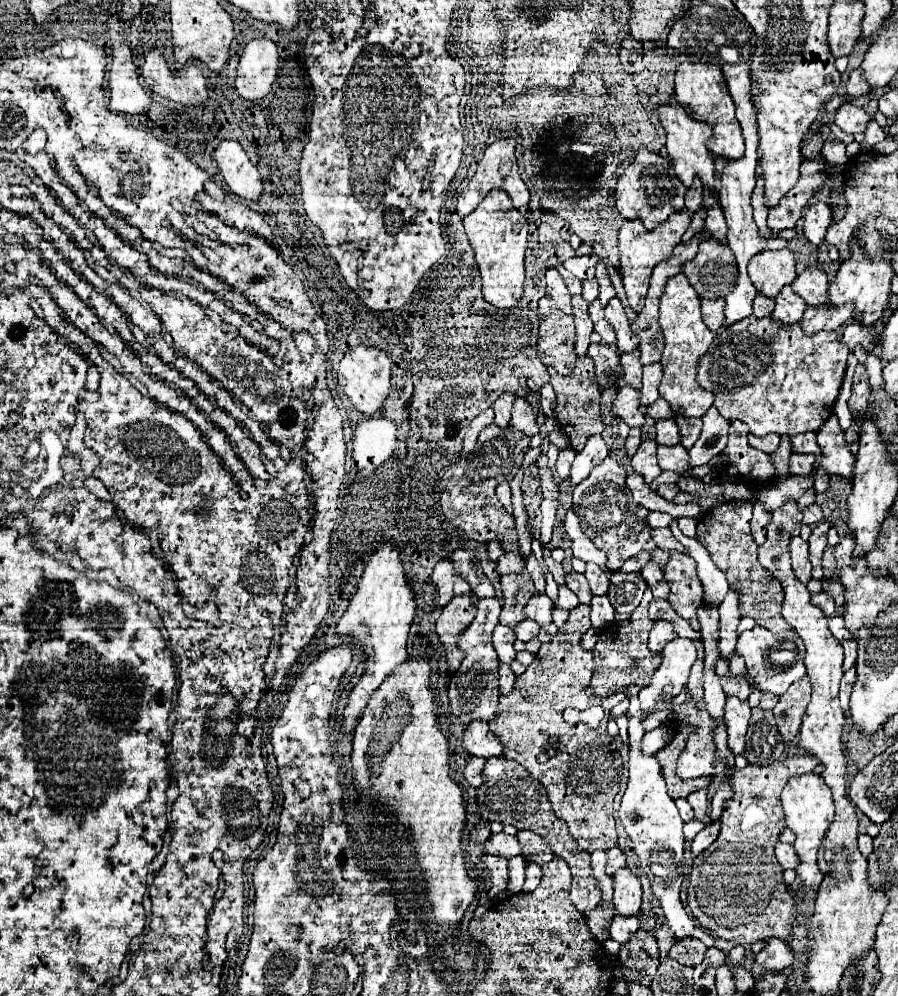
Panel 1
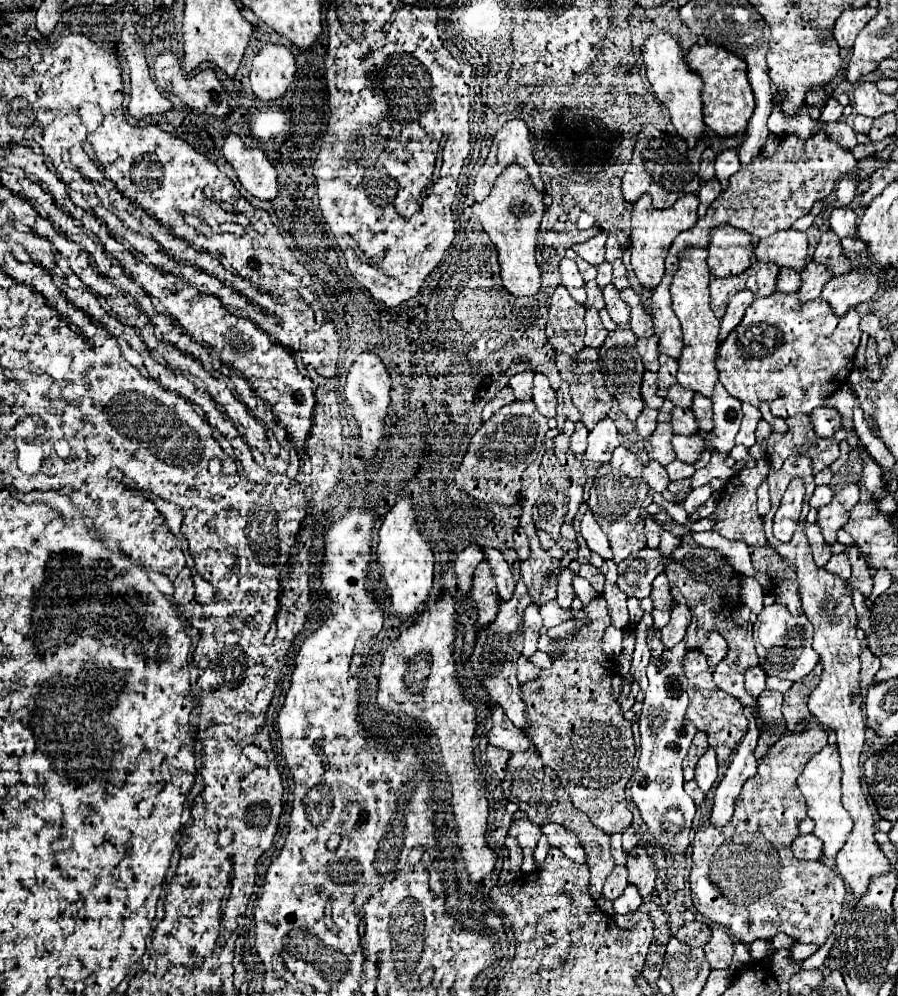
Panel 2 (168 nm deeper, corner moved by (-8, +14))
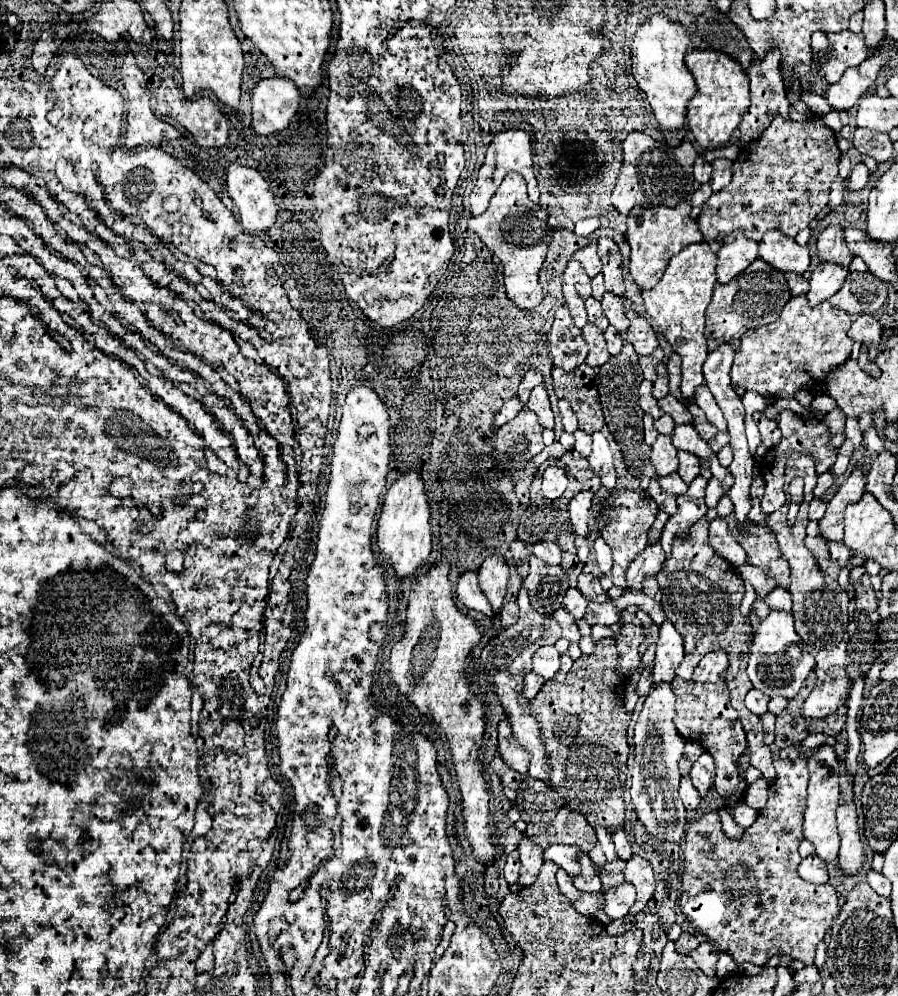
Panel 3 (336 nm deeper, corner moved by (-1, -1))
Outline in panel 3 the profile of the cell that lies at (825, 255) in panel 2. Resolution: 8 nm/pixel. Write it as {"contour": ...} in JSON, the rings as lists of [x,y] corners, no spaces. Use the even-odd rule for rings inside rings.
{"contour":[[[829,226],[825,228],[817,238],[817,254],[821,262],[833,262],[847,268],[853,260],[853,254],[847,250],[843,240],[843,228],[841,226]]]}

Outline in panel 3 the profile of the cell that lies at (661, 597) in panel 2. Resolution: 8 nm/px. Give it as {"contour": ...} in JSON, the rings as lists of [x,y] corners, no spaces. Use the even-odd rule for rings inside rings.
{"contour":[[[655,577],[645,578],[643,582],[643,592],[653,600],[657,600],[657,602],[661,602],[662,594],[659,588],[658,582]]]}

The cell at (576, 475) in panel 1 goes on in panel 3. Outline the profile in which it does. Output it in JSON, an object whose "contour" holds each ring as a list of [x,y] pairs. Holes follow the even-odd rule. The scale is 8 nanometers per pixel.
{"contour":[[[603,432],[593,434],[593,450],[587,460],[593,468],[593,472],[601,478],[601,484],[609,490],[615,488],[617,476],[615,476],[615,466],[613,466],[613,452],[611,452],[611,446],[609,446],[607,438],[603,436]]]}

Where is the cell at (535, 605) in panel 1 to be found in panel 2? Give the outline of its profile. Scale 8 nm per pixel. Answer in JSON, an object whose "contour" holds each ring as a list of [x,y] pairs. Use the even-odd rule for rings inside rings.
{"contour":[[[564,569],[564,573],[560,573],[560,585],[558,585],[558,597],[556,601],[560,603],[560,607],[564,609],[570,609],[576,593],[574,593],[574,587],[572,587],[572,579],[574,579],[574,571],[572,569]]]}

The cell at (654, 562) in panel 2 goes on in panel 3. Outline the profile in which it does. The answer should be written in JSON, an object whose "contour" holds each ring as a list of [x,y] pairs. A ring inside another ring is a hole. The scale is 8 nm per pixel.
{"contour":[[[649,544],[627,568],[627,584],[631,592],[641,592],[643,590],[643,580],[649,576],[657,576],[657,572],[661,570],[661,564],[665,562],[665,554],[661,550],[661,544]]]}

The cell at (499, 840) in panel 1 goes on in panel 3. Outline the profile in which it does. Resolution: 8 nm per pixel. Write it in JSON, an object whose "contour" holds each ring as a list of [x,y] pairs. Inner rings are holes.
{"contour":[[[527,836],[519,842],[519,854],[521,854],[521,874],[519,874],[519,884],[529,886],[535,882],[539,868],[543,864],[543,848],[533,844]]]}

